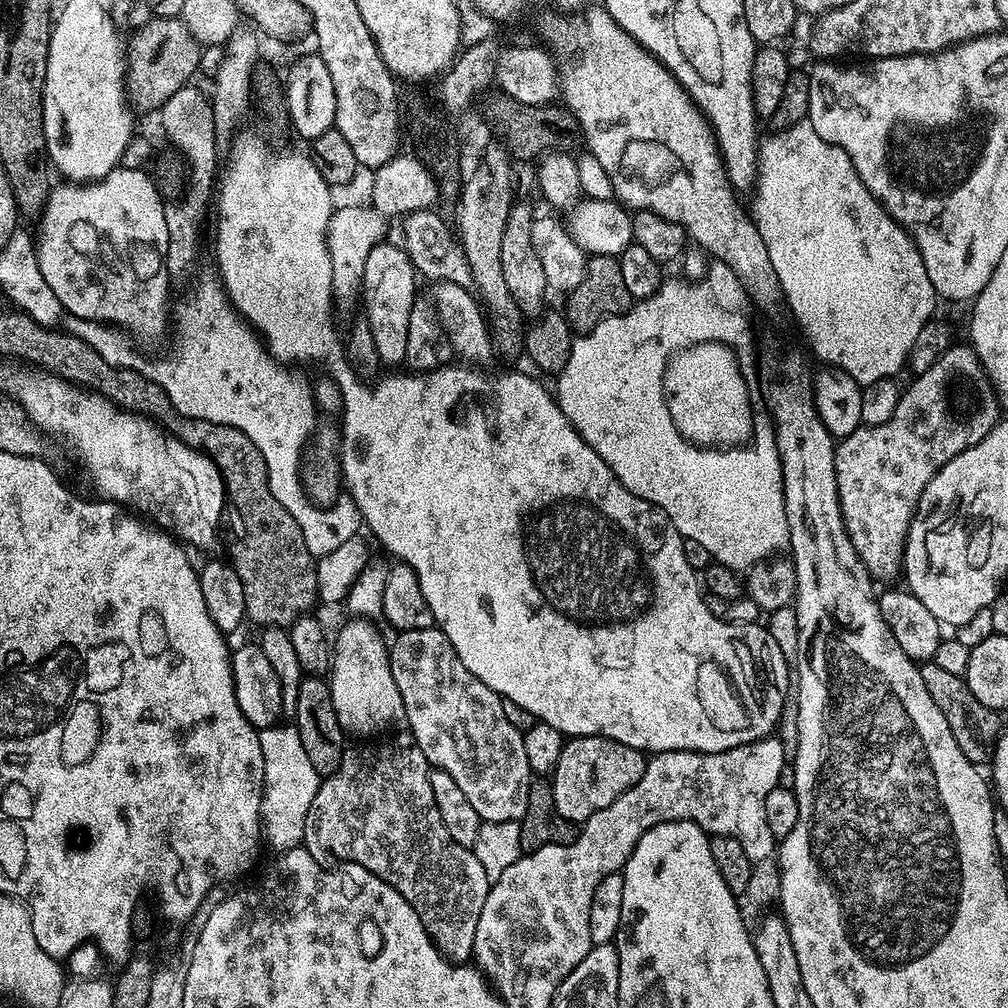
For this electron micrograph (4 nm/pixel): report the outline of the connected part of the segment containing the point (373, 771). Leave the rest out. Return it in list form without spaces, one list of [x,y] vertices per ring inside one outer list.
[[[405,738],[401,744],[380,743],[384,742],[373,743],[376,744],[373,748],[349,747],[345,751],[338,770],[334,770],[332,776],[321,779],[318,794],[314,794],[314,802],[310,802],[310,814],[306,818],[303,843],[309,849],[317,850],[316,848],[321,848],[322,851],[329,852],[336,859],[336,862],[362,866],[366,870],[370,870],[370,874],[382,878],[382,882],[394,886],[394,890],[398,890],[398,894],[402,894],[402,898],[406,898],[406,902],[410,902],[410,906],[414,906],[414,914],[418,914],[426,934],[447,960],[454,964],[471,961],[472,951],[474,950],[474,934],[478,930],[478,914],[482,914],[482,906],[486,902],[486,894],[490,887],[490,882],[486,878],[486,870],[482,870],[482,862],[478,862],[473,849],[458,846],[458,842],[454,842],[454,838],[450,838],[450,833],[446,831],[446,825],[442,823],[442,814],[438,814],[438,806],[434,802],[434,790],[430,790],[430,765],[420,747],[408,738]]]

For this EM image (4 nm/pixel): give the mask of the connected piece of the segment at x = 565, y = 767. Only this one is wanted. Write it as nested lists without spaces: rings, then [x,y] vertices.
[[[605,736],[565,739],[562,754],[558,754],[558,766],[550,773],[556,813],[573,826],[583,825],[598,810],[606,810],[610,802],[626,794],[642,778],[645,763],[645,753]]]

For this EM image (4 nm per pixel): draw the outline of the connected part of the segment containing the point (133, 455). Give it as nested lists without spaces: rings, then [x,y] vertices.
[[[24,372],[10,373],[4,380],[4,388],[8,391],[8,393],[6,393],[7,399],[15,402],[20,407],[25,415],[28,416],[28,421],[32,424],[34,429],[39,430],[48,438],[50,438],[50,436],[57,436],[58,439],[65,440],[65,442],[72,447],[73,454],[80,459],[81,466],[88,471],[88,476],[92,479],[92,484],[96,487],[97,494],[100,495],[97,497],[99,497],[101,501],[111,502],[117,506],[123,506],[125,509],[131,510],[133,513],[139,514],[145,521],[159,526],[163,531],[171,534],[177,541],[183,542],[185,545],[193,544],[196,548],[208,548],[215,542],[216,527],[218,527],[219,524],[221,527],[222,517],[226,512],[226,489],[224,487],[224,479],[220,477],[218,466],[214,466],[214,462],[210,462],[210,458],[206,458],[201,452],[196,452],[180,440],[169,438],[147,416],[137,416],[135,412],[125,412],[124,409],[117,408],[114,404],[109,404],[104,397],[89,394],[87,391],[71,386],[59,378],[47,374],[32,375],[36,376],[27,376]]]

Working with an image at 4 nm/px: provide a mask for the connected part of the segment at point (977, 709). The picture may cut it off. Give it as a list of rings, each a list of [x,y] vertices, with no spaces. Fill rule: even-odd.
[[[924,662],[919,665],[922,674],[922,682],[926,682],[926,690],[930,690],[930,698],[942,710],[942,718],[950,725],[950,734],[954,734],[954,742],[958,742],[958,750],[966,754],[970,763],[984,766],[991,761],[992,753],[996,746],[996,740],[1000,737],[1002,725],[998,717],[997,709],[990,706],[982,706],[978,698],[970,692],[968,681],[958,674],[949,674],[942,670],[935,662]]]

